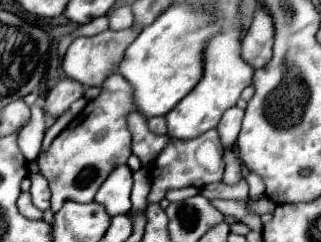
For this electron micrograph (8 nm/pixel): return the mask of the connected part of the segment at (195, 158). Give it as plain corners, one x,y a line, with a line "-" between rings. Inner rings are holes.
215,129
187,141
173,141
169,143
151,169
151,193
147,197
149,205
159,203
169,189
183,189
183,187
205,187
209,183
223,179
223,145
219,141
219,133

